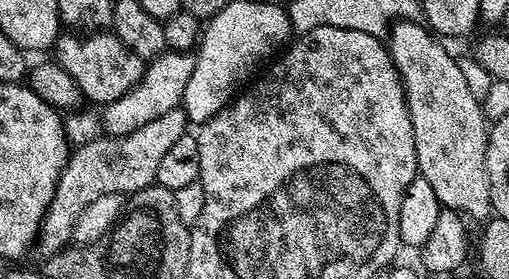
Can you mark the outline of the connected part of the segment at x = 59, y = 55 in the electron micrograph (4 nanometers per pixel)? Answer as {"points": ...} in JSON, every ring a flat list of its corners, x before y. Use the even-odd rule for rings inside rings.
{"points":[[110,30,90,33,63,33,53,48,54,62,59,64,79,87,80,96,84,100,92,99,98,105,106,105,117,101,117,97,125,97,135,85,141,81,145,61,133,53]]}

